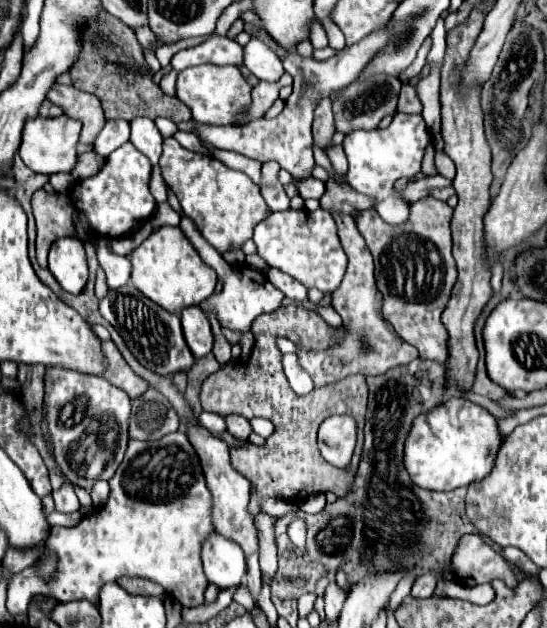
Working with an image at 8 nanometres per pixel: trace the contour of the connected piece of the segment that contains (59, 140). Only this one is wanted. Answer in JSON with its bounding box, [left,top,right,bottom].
[19,116,81,174]

